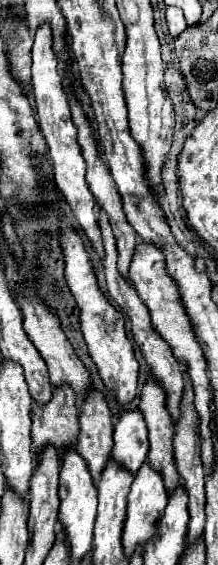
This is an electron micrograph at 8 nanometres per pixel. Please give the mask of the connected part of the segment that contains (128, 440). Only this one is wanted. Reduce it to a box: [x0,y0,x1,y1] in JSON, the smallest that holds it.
[111,412,149,474]

